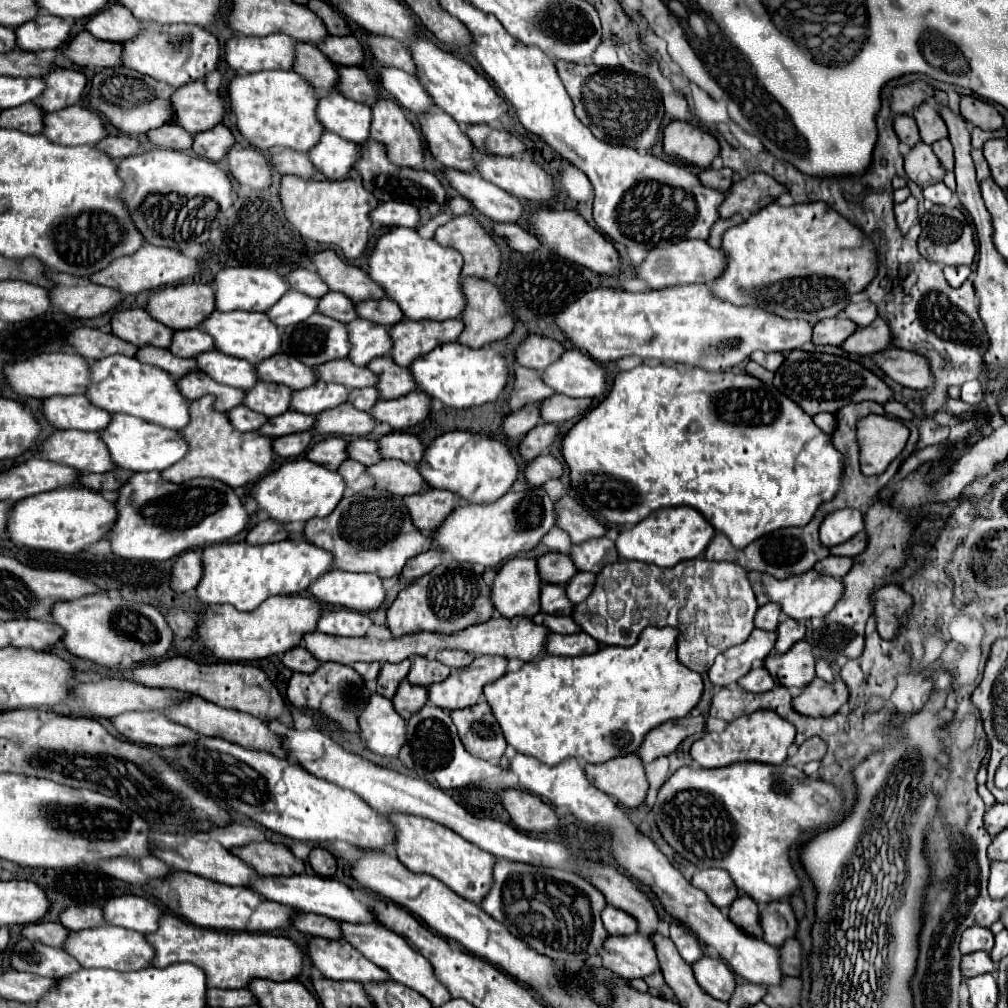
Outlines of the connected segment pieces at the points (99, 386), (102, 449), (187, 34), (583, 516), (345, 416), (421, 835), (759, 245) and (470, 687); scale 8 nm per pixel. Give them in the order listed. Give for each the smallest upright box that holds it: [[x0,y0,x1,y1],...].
[[87,355,189,429],[41,431,115,473],[123,23,221,87],[557,495,607,545],[313,405,377,437],[387,813,497,903],[713,201,877,321],[429,657,507,709]]

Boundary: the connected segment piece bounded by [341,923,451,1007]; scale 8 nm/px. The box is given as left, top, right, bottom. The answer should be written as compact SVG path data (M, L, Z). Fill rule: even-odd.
M341 923L341 929L345 929L345 941L349 941L351 945L357 945L357 949L375 965L387 969L387 973L391 975L393 981L411 987L415 991L419 991L423 997L427 997L431 1001L433 1007L441 1007L445 1005L445 1001L449 1001L449 989L445 985L441 985L441 981L437 979L437 975L433 973L433 965L415 949L409 947L409 943L393 933L391 929L383 927L383 925L349 925L349 923Z

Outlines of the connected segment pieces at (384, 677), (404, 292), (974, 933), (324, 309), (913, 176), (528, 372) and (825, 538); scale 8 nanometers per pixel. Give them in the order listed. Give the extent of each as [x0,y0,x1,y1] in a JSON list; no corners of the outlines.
[[377,659,411,699],[369,227,467,319],[961,927,993,953],[319,291,359,323],[905,141,945,187],[509,365,555,411],[819,509,865,549]]

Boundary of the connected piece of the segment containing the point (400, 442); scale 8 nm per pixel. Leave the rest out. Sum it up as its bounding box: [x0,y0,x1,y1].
[379,433,425,463]

